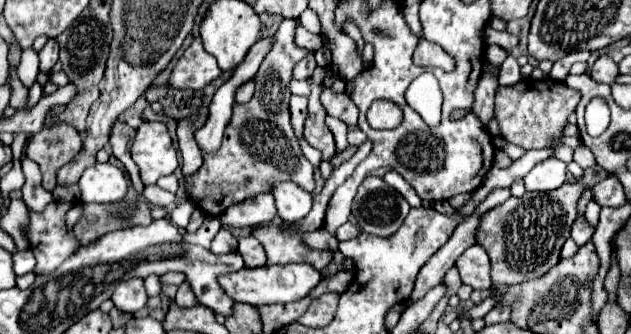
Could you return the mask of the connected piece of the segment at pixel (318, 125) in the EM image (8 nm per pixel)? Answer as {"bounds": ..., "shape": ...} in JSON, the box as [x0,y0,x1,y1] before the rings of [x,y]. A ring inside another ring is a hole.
{"bounds":[303,82,335,160],"shape":[[[311,82],[309,114],[307,114],[307,120],[305,120],[303,136],[309,142],[309,146],[321,150],[323,160],[329,160],[335,154],[335,140],[333,140],[331,130],[325,126],[325,108],[319,100],[319,92],[323,92],[323,86]]]}

